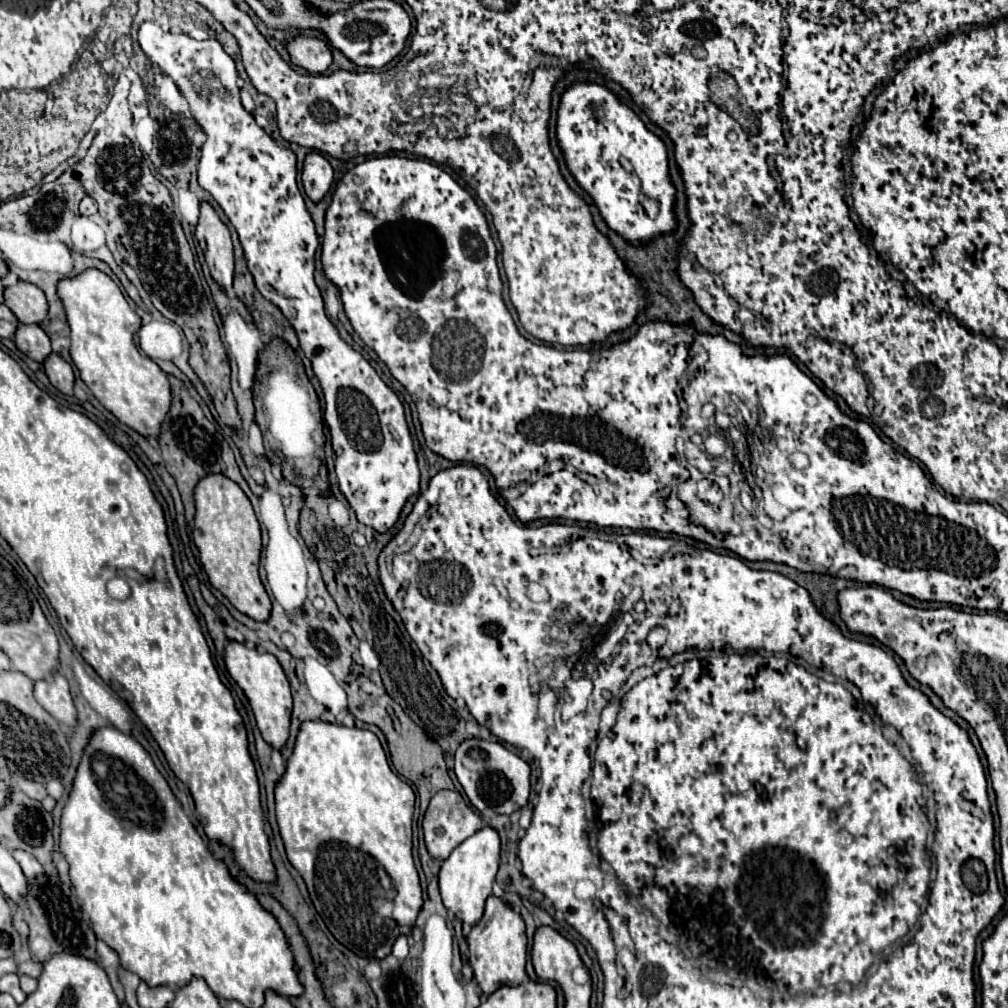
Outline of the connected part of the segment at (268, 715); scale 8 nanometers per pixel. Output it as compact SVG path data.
M229 641L225 647L225 665L227 665L227 671L231 673L231 677L237 681L237 685L245 691L263 739L273 749L281 751L289 739L291 687L287 683L287 677L283 675L283 669L279 667L279 661L271 653L259 653L255 649L249 649L247 645Z

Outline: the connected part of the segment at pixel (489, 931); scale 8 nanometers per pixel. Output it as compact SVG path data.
M491 895L485 905L485 913L467 935L469 963L475 973L483 995L491 995L501 985L519 985L525 979L527 963L527 937L525 923L517 911L513 911L503 899Z

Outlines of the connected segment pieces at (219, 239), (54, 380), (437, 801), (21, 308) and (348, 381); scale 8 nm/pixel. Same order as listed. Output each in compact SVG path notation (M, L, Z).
M203 201L201 215L195 231L199 245L203 249L205 261L213 279L225 289L231 291L233 283L233 243L227 225L219 219L215 209Z
M51 353L47 357L47 361L43 363L43 367L45 367L45 373L47 373L47 377L49 377L49 381L51 381L53 387L57 387L65 395L73 395L75 375L73 375L71 365L65 359L61 359L59 355Z
M439 791L437 795L433 795L425 817L423 817L423 833L425 833L425 843L427 849L433 857L437 859L447 859L451 855L451 851L463 843L467 837L471 837L473 833L477 833L483 827L483 821L479 817L479 813L475 813L465 799L461 797L459 791Z
M19 281L5 289L5 305L15 313L21 323L39 325L47 319L47 299L39 287Z
M145 21L139 29L139 45L145 55L167 75L173 77L179 91L189 103L191 115L205 129L207 141L201 149L199 161L199 185L209 191L215 201L223 207L231 225L237 229L247 267L255 279L257 289L265 299L277 305L283 315L293 325L303 353L311 359L313 371L321 383L325 395L325 423L331 433L331 445L335 453L335 473L339 479L339 489L353 507L359 523L373 527L383 533L395 525L405 501L419 491L419 465L413 449L411 431L405 419L403 403L399 397L383 383L377 371L357 353L349 343L345 343L325 313L321 291L313 279L315 273L315 251L319 245L313 219L305 207L303 195L297 187L297 157L291 149L279 146L247 113L241 105L237 87L237 67L235 61L223 51L221 43L215 39L195 41L187 35L173 35L163 31L157 23Z

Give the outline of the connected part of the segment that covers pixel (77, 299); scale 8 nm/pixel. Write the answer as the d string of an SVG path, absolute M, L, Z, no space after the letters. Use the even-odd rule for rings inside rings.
M87 269L85 273L73 279L63 279L57 285L57 291L65 305L67 321L71 327L71 359L79 369L79 375L85 381L85 385L101 401L101 405L107 407L121 423L129 425L147 439L151 437L159 441L159 427L171 407L171 389L167 375L161 371L161 367L155 361L147 359L147 355L143 355L133 341L137 329L141 327L139 315L129 307L127 299L123 297L121 289L113 283L113 279L97 269Z

